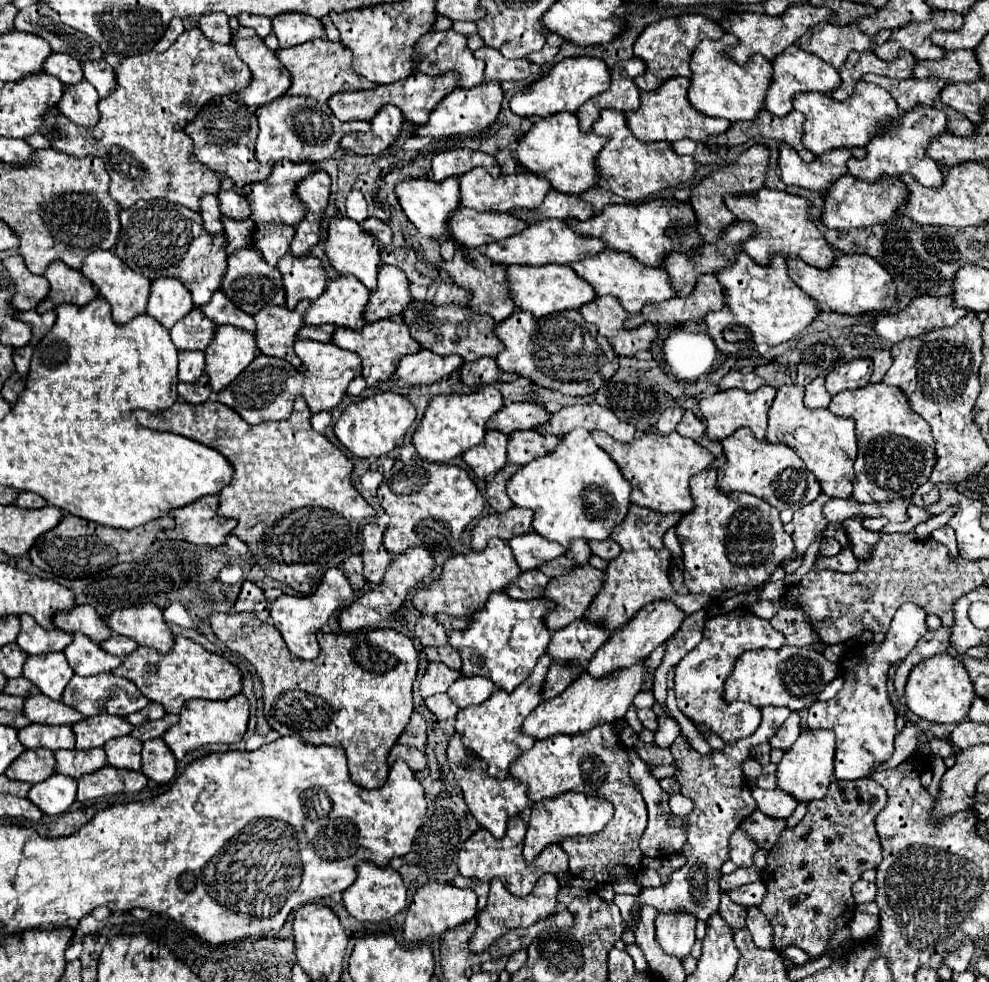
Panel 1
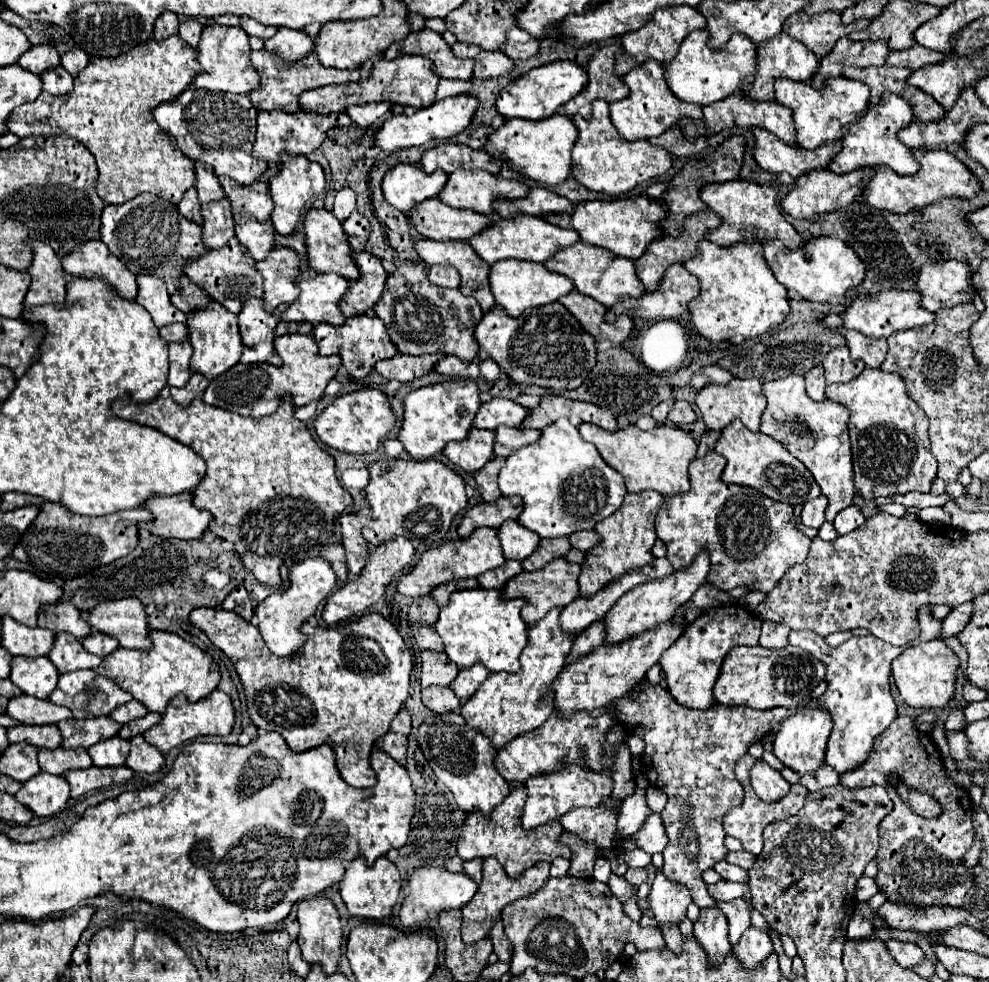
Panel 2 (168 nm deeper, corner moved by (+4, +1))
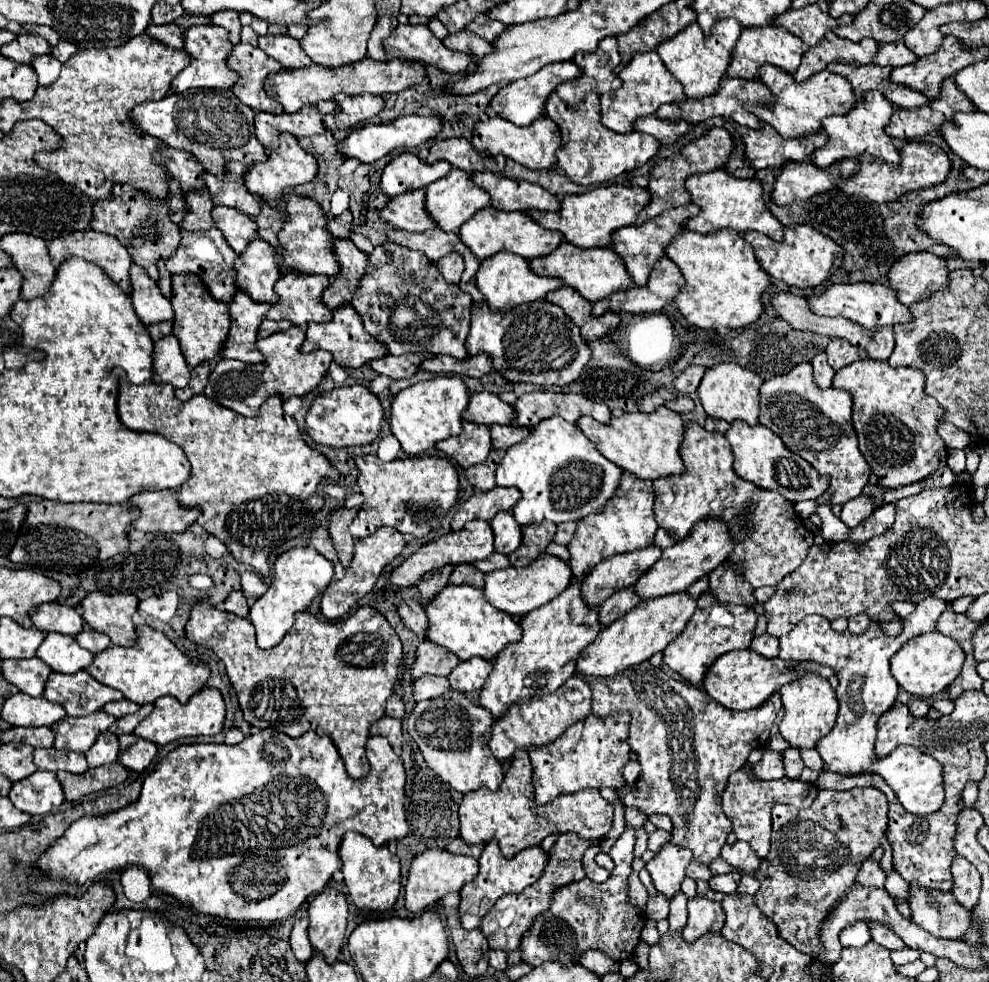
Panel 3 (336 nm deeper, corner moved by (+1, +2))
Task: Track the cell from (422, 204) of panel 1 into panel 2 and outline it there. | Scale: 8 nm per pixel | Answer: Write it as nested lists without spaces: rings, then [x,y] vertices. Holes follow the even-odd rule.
[[[399,164],[385,174],[381,188],[385,200],[391,206],[401,210],[403,214],[409,214],[411,208],[419,202],[435,198],[447,184],[447,178],[447,172],[427,174],[421,170],[421,166]]]

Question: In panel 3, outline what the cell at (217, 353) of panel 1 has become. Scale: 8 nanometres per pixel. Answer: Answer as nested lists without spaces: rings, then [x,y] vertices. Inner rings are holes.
[[[172,275],[174,299],[172,307],[176,311],[174,317],[174,335],[180,339],[186,363],[196,367],[200,363],[214,363],[220,357],[220,351],[230,333],[230,313],[226,303],[218,303],[210,299],[210,293],[202,287],[198,275]]]

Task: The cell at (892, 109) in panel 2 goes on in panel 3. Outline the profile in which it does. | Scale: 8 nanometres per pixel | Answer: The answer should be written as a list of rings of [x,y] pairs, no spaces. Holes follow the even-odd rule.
[[[870,91],[870,95],[864,95],[864,101],[850,111],[850,115],[834,115],[830,119],[824,119],[824,133],[828,135],[830,143],[814,155],[814,165],[818,167],[830,167],[832,163],[846,159],[846,157],[860,157],[860,155],[872,155],[882,161],[886,161],[890,167],[900,165],[900,151],[894,147],[892,137],[886,133],[886,127],[890,125],[894,113],[894,103],[888,101],[880,91]]]

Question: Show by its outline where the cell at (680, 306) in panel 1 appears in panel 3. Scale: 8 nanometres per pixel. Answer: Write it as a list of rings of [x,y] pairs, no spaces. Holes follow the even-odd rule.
[[[662,257],[654,265],[646,287],[632,287],[628,291],[618,291],[608,299],[594,303],[594,317],[600,317],[608,311],[628,311],[634,315],[648,315],[664,311],[674,305],[676,295],[684,287],[684,275],[668,257]]]

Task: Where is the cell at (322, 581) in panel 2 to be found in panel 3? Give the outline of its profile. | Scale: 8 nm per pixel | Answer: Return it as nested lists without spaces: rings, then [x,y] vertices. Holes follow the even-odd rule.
[[[294,547],[282,553],[274,563],[274,571],[276,571],[274,581],[270,583],[268,591],[260,599],[256,599],[248,615],[256,627],[256,639],[260,649],[276,647],[290,631],[294,615],[298,611],[306,611],[312,605],[312,601],[330,585],[334,577],[332,563],[324,555],[320,555],[314,547]]]

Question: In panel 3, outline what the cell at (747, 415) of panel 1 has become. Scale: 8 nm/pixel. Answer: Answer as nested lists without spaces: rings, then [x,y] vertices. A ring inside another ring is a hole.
[[[720,363],[720,365],[706,369],[706,375],[698,387],[698,397],[704,405],[704,411],[714,419],[724,419],[728,423],[742,419],[748,425],[756,425],[758,423],[758,405],[760,405],[760,401],[758,401],[760,385],[762,385],[762,379],[754,371],[744,369],[736,363]]]

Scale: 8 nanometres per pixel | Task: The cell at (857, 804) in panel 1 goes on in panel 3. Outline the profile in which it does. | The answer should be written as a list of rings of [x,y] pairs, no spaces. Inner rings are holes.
[[[876,787],[850,789],[850,791],[818,791],[818,797],[808,809],[796,809],[792,805],[776,805],[772,809],[772,847],[768,857],[762,859],[756,877],[760,889],[754,895],[758,909],[774,921],[780,937],[790,941],[798,951],[818,959],[824,951],[820,941],[820,925],[836,909],[836,905],[850,893],[856,881],[858,869],[880,847],[880,839],[888,827],[888,799]]]

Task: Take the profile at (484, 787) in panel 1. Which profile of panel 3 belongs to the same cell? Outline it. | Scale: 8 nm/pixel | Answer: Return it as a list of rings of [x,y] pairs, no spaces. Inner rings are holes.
[[[452,691],[452,695],[446,699],[428,699],[416,703],[408,719],[408,731],[422,751],[428,767],[462,795],[478,791],[480,787],[498,791],[504,779],[502,765],[490,755],[488,747],[492,725],[494,719],[490,711],[474,705],[460,691]]]

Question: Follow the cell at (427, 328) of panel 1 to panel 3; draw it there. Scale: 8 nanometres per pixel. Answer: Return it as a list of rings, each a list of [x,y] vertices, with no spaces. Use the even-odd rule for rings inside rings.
[[[396,243],[376,247],[370,255],[370,267],[362,277],[362,287],[354,295],[354,307],[360,313],[370,335],[388,347],[390,355],[428,353],[466,359],[466,337],[470,327],[472,299],[458,285],[442,279],[438,267],[420,251],[410,251]]]

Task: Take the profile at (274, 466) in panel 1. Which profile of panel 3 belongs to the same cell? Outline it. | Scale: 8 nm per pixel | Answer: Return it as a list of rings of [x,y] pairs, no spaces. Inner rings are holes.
[[[122,381],[118,393],[118,415],[128,429],[160,433],[184,449],[192,465],[192,475],[180,487],[180,503],[184,507],[198,507],[202,511],[198,525],[202,525],[210,535],[218,537],[230,549],[236,561],[246,563],[260,575],[268,577],[270,561],[276,555],[298,545],[310,545],[310,535],[316,527],[314,513],[324,509],[324,497],[318,493],[318,487],[324,481],[338,483],[340,473],[326,455],[304,443],[296,419],[282,411],[280,395],[272,395],[262,405],[258,417],[242,417],[204,395],[194,395],[190,401],[182,403],[176,399],[174,387],[170,385],[134,385]]]

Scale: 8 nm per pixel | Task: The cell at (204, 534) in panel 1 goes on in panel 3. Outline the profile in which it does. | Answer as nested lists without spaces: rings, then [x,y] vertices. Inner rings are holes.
[[[170,489],[170,491],[142,491],[142,493],[134,495],[134,499],[130,499],[130,503],[140,509],[138,525],[136,525],[136,521],[132,523],[132,527],[136,527],[138,531],[184,533],[184,531],[190,529],[192,523],[196,523],[198,515],[202,513],[200,509],[186,509],[184,505],[180,505],[180,501],[178,501],[178,491],[174,491],[174,489]]]

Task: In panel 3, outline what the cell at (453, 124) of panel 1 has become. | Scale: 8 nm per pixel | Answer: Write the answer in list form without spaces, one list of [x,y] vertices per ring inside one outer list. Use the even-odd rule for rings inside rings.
[[[434,113],[428,115],[404,115],[388,125],[364,125],[362,129],[356,129],[348,135],[346,141],[340,143],[340,153],[344,157],[356,157],[362,163],[372,163],[376,159],[382,159],[386,155],[404,153],[408,149],[414,149],[430,139],[434,139],[442,131],[442,119]]]

